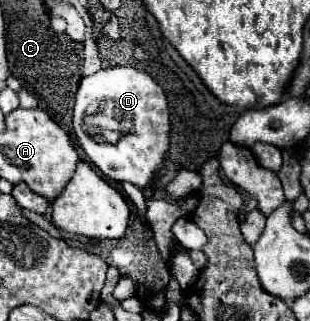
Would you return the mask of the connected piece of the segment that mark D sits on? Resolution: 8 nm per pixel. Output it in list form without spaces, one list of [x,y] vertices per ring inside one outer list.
[[[115,66],[99,70],[81,80],[81,86],[77,90],[77,104],[73,110],[73,132],[89,162],[95,168],[99,168],[103,176],[107,176],[113,182],[131,182],[133,186],[147,190],[155,174],[161,170],[165,162],[165,152],[169,150],[171,124],[167,96],[163,88],[147,72],[139,68]]]

